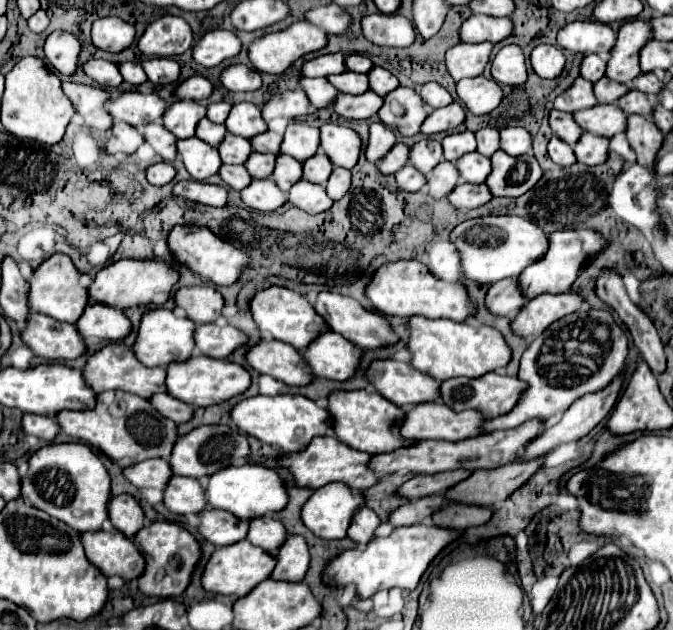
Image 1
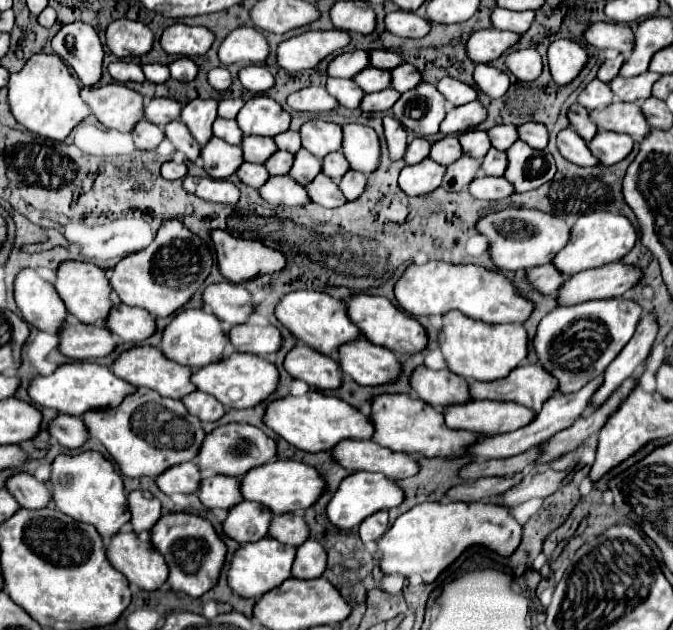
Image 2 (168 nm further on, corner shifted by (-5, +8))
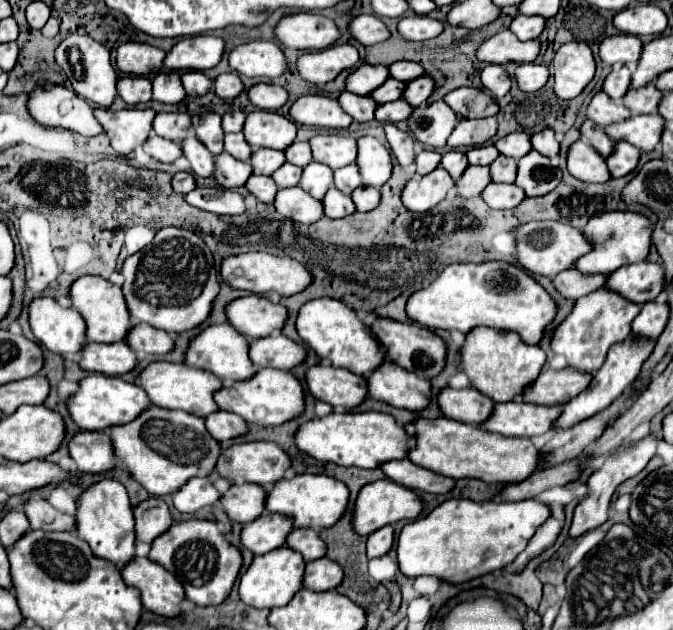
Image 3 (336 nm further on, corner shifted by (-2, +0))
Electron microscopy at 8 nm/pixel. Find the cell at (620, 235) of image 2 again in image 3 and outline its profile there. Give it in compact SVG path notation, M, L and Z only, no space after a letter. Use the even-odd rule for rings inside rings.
M612 211L604 213L600 217L592 217L588 225L584 227L584 235L594 245L594 251L580 257L576 263L576 269L586 275L596 273L614 273L616 269L646 261L652 245L652 221L646 215L632 213L632 211Z

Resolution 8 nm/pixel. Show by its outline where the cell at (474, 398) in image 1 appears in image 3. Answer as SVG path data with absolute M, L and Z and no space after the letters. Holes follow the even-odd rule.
M564 367L560 371L544 369L530 389L526 389L522 401L538 405L564 405L582 393L590 385L592 377L592 373L580 373L572 367Z

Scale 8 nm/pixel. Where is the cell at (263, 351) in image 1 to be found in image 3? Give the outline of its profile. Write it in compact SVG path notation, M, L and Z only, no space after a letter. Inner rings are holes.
M314 365L306 373L306 383L316 399L334 407L344 407L346 411L358 407L368 397L366 377L348 369Z

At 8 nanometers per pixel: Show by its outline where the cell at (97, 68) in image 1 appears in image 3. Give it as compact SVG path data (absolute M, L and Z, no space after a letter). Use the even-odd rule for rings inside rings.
M124 77L124 79L118 79L118 95L128 105L148 103L152 99L152 81L148 77Z

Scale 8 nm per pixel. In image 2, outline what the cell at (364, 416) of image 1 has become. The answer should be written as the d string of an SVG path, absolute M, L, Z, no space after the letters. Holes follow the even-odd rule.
M383 393L375 395L369 401L369 419L375 427L373 441L399 453L413 453L421 451L425 457L449 457L449 455L463 455L465 447L471 445L477 435L467 431L449 429L443 421L443 413L421 399L415 399L407 393Z

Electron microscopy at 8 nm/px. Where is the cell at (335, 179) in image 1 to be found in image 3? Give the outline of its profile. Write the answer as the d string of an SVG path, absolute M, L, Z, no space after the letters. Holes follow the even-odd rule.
M360 187L352 193L358 211L372 211L380 205L380 191L376 187Z

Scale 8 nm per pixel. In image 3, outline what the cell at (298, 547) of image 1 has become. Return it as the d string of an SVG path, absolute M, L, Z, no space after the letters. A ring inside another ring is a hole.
M328 557L316 559L306 565L306 575L304 575L304 587L312 591L330 591L340 585L344 579L344 573L336 561L330 561Z

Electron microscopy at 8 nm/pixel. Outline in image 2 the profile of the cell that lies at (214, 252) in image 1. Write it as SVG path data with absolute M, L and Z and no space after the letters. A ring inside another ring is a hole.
M213 229L211 241L217 251L219 271L233 283L243 283L265 273L277 273L285 267L285 255L281 251L265 247L255 239L241 239L227 231Z

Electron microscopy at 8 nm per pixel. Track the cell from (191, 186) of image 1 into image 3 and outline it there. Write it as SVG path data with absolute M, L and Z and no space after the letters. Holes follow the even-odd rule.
M196 187L186 195L186 201L192 207L210 211L216 215L240 215L246 209L244 197L238 191L224 189L224 187L214 187L214 189Z

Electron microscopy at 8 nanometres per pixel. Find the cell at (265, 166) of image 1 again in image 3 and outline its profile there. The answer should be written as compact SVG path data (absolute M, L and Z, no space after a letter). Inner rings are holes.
M284 163L284 167L280 167L272 179L276 181L278 187L296 187L300 183L300 175L302 175L302 169L292 165L292 163Z

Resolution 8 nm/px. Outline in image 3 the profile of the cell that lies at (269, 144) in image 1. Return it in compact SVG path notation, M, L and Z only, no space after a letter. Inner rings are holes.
M294 141L288 149L286 149L286 159L288 163L292 165L298 165L298 167L304 167L312 161L312 149L308 143L300 143L300 141Z

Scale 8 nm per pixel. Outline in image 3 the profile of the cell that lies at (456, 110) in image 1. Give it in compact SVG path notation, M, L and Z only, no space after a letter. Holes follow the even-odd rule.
M496 117L484 119L460 119L456 129L452 131L448 145L450 147L476 147L492 139L498 131Z

